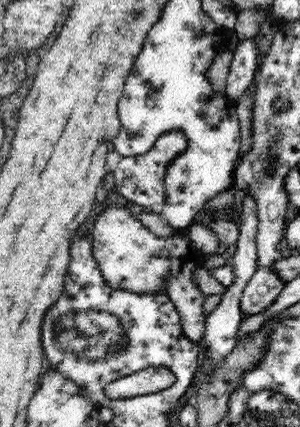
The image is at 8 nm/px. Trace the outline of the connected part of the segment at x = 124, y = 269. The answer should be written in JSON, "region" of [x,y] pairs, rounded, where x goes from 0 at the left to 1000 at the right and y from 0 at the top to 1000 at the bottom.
{"region":[[[783,422],[753,445],[740,445],[727,459],[700,464],[693,473],[680,473],[677,487],[660,492],[663,515],[643,513],[627,532],[587,536],[583,543],[557,553],[547,560],[527,560],[523,550],[507,548],[453,508],[447,508],[420,489],[387,487],[380,482],[340,485],[337,499],[323,506],[317,518],[310,550],[303,553],[300,569],[307,569],[307,602],[353,658],[353,667],[367,670],[367,677],[380,679],[420,679],[433,686],[487,689],[487,691],[523,691],[527,686],[553,689],[553,696],[567,696],[567,705],[587,719],[593,728],[603,766],[610,780],[640,799],[660,801],[683,792],[683,754],[690,738],[680,735],[680,705],[687,691],[673,684],[670,670],[650,656],[643,637],[653,630],[673,625],[683,607],[683,597],[630,555],[630,534],[640,527],[680,527],[680,513],[673,506],[690,499],[693,508],[703,501],[730,501],[733,496],[767,496],[780,489],[783,461],[800,457],[800,445],[783,431]]]}

